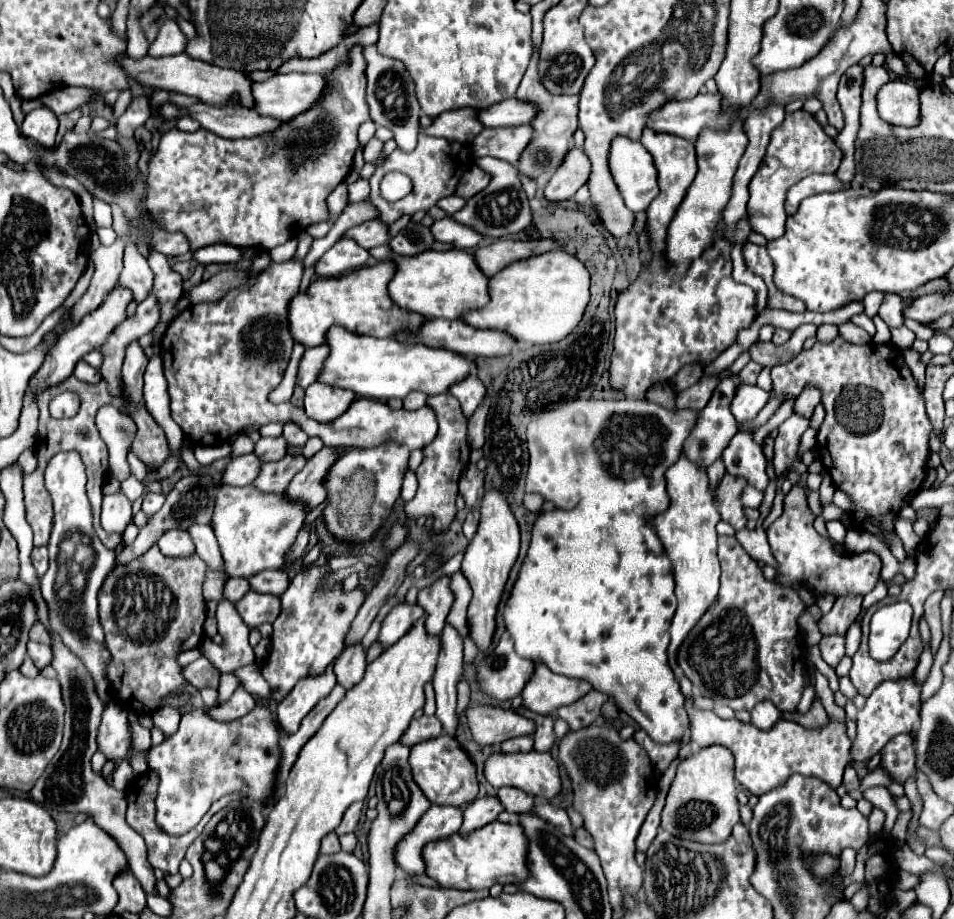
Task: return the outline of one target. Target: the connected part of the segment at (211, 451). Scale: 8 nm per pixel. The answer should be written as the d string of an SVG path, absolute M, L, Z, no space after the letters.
M196 444L194 447L195 458L201 465L210 465L214 461L224 457L230 457L232 448L230 444L216 444L216 446L204 446Z

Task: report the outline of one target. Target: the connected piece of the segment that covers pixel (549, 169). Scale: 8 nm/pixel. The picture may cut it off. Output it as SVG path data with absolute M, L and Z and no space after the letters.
M538 50L534 52L530 66L528 66L528 70L518 86L518 92L516 92L518 100L530 102L536 106L536 116L530 122L530 126L534 130L534 138L530 140L526 150L520 154L518 170L520 170L520 174L524 174L540 184L542 180L548 180L554 174L554 170L564 162L564 156L570 148L568 142L574 136L574 132L578 130L579 95L546 94L546 90L542 90L542 84L538 82L536 64L538 64Z

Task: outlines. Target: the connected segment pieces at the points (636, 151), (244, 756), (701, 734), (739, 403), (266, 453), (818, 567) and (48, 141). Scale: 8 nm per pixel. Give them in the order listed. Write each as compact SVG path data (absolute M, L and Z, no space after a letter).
M614 138L610 148L610 170L626 206L634 212L646 212L652 198L658 196L656 168L648 150L640 142Z
M256 706L250 714L232 722L218 722L206 710L186 710L178 730L148 752L148 770L160 776L158 826L168 834L184 834L200 822L212 802L234 790L258 804L268 804L280 762L278 736L280 732L266 706Z
M686 700L686 708L692 720L692 742L700 748L710 744L726 744L736 758L736 780L756 796L780 786L790 774L816 776L838 788L844 768L850 762L850 738L846 736L846 724L830 720L820 728L804 728L792 720L780 720L770 730L760 730L754 724L742 724L734 720L722 720L714 712L700 712L692 708L692 700Z
M742 384L736 388L736 394L730 402L730 412L734 414L736 422L748 422L752 418L756 418L756 414L764 408L764 404L768 402L768 392L764 392L758 386L750 386L750 384Z
M260 438L254 446L254 454L260 462L276 462L286 456L286 440L280 438Z
M792 486L792 490L784 498L784 514L766 530L772 554L780 562L776 582L786 586L798 582L816 596L826 592L832 592L836 596L868 594L880 578L880 570L882 570L880 556L874 552L838 556L834 552L834 542L830 538L820 536L812 524L814 524L814 514L810 512L806 502L806 490L800 486Z
M46 108L32 110L26 116L26 120L22 124L22 130L38 146L42 146L46 150L54 150L54 140L56 140L56 132L58 132L58 120L56 120L56 114L52 110L46 110Z

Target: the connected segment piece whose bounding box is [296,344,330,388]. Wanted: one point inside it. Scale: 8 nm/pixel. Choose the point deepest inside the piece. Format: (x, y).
(311, 365)

